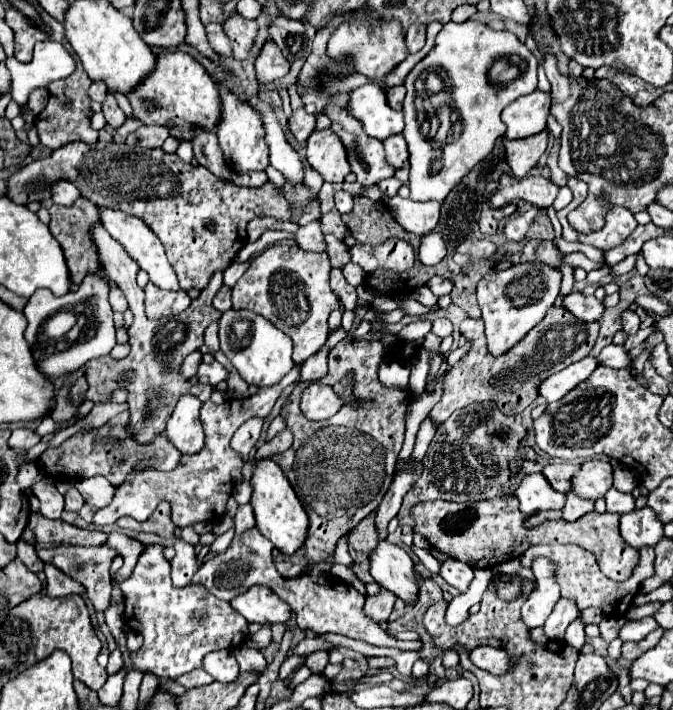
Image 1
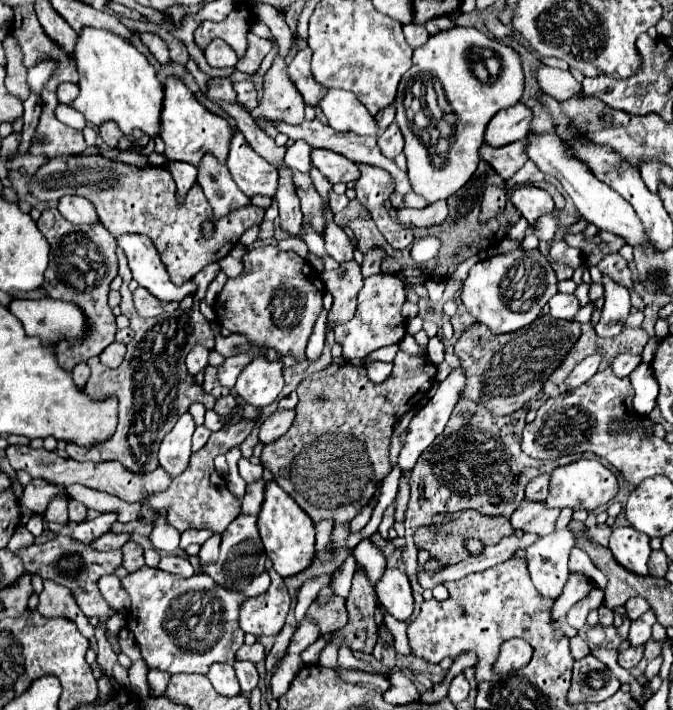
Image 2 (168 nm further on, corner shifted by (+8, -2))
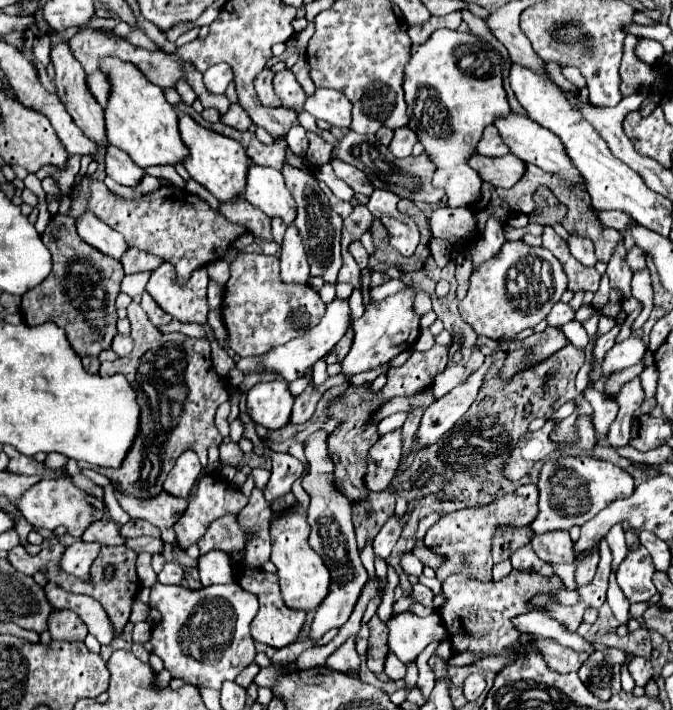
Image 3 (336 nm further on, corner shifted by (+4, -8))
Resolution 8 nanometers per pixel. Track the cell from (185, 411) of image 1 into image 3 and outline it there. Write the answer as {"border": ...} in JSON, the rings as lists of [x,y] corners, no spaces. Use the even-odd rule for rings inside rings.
{"border":[[[186,451],[176,459],[172,471],[168,473],[164,481],[164,491],[186,497],[200,473],[202,473],[202,465],[198,461],[198,455],[194,451]]]}

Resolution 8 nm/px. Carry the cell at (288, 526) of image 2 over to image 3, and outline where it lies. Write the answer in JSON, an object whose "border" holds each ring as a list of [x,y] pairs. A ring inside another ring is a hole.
{"border":[[[294,509],[280,511],[270,521],[270,537],[272,537],[272,557],[270,561],[278,567],[280,577],[280,591],[284,597],[284,603],[294,609],[316,609],[320,601],[328,593],[330,585],[330,573],[320,559],[308,545],[308,533],[310,525],[306,521],[306,515],[296,513]]]}

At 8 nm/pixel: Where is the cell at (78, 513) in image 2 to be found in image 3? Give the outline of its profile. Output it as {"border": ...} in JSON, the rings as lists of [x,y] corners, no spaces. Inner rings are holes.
{"border":[[[102,519],[88,525],[82,539],[84,541],[98,541],[102,545],[122,545],[124,543],[124,539],[120,537],[120,533],[116,529],[116,523],[114,521],[102,521]]]}

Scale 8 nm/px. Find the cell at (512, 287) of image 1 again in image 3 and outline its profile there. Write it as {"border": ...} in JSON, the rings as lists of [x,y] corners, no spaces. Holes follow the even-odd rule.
{"border":[[[506,241],[496,257],[482,263],[470,275],[466,297],[458,303],[462,319],[478,335],[492,339],[510,339],[528,327],[536,327],[548,317],[552,307],[566,291],[566,273],[560,261],[544,247],[530,247],[522,241]],[[514,269],[514,279],[510,273]],[[508,277],[508,281],[506,281]]]}

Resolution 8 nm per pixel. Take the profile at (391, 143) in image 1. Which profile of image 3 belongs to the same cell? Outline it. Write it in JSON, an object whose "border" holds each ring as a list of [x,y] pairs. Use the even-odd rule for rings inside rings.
{"border":[[[400,127],[400,129],[394,131],[394,137],[392,137],[388,149],[390,149],[390,153],[392,153],[394,157],[402,159],[402,157],[408,157],[408,155],[412,153],[412,147],[414,147],[416,141],[418,141],[418,139],[416,139],[416,133],[414,133],[412,129]]]}

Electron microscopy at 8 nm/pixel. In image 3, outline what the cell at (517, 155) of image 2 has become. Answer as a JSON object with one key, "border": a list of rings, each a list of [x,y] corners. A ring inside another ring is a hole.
{"border":[[[476,153],[468,161],[484,181],[492,183],[494,187],[512,187],[516,181],[522,179],[526,173],[526,163],[520,161],[516,155],[508,153],[504,157],[486,157]]]}

